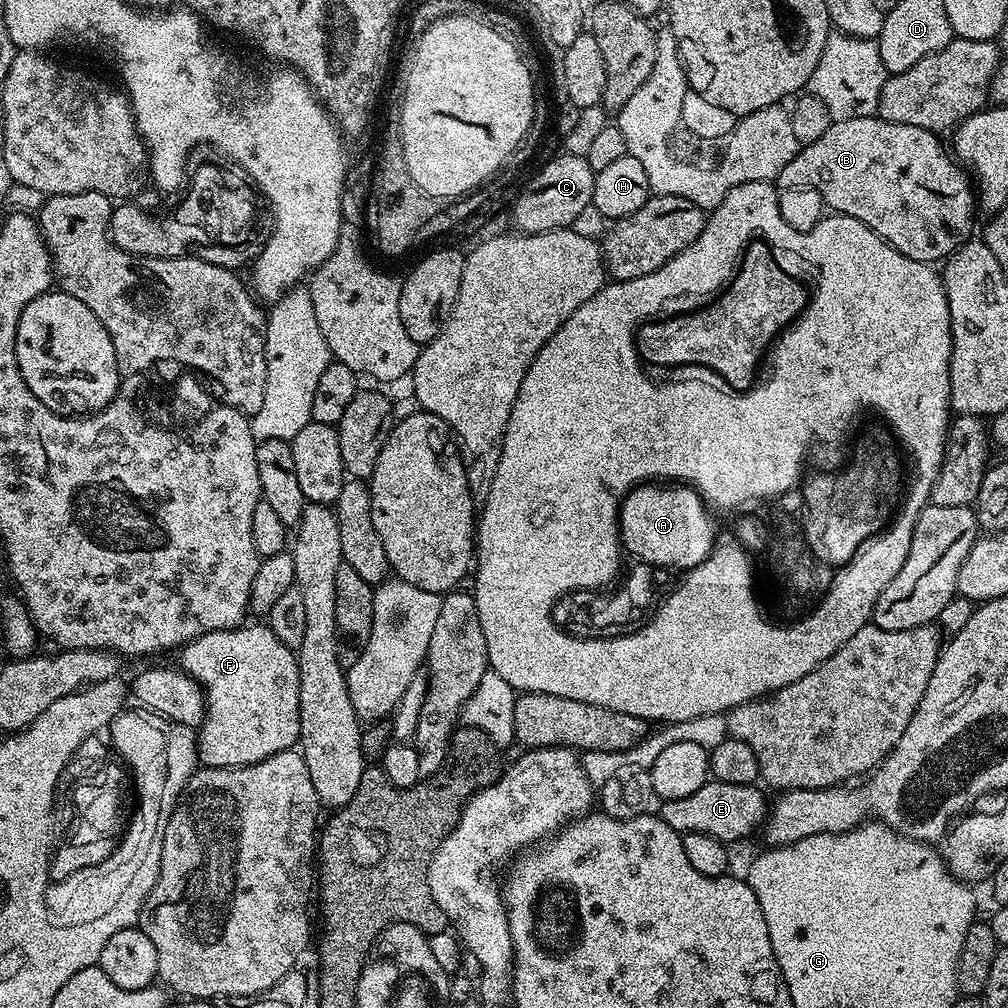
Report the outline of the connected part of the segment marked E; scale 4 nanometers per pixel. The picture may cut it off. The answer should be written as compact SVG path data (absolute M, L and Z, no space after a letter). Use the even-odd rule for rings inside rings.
M709 779L707 784L702 785L698 790L694 790L694 794L690 794L690 798L663 801L659 805L661 808L658 809L658 815L661 820L666 822L666 826L670 826L674 831L681 834L701 832L725 842L744 840L755 828L757 831L763 825L770 811L769 801L764 801L764 796L758 789L759 787L756 784L735 784L734 782Z

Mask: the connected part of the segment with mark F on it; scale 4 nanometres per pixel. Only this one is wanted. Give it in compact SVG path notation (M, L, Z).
M248 622L239 628L231 628L231 630L207 632L199 636L197 640L191 640L189 644L185 644L178 652L180 671L187 674L187 676L194 677L199 682L200 687L204 689L204 722L198 729L198 760L205 768L241 768L242 766L257 764L279 752L295 749L300 738L300 699L298 698L300 683L298 682L296 652L282 642L278 642L276 635L268 629L267 623L252 623L256 624Z

